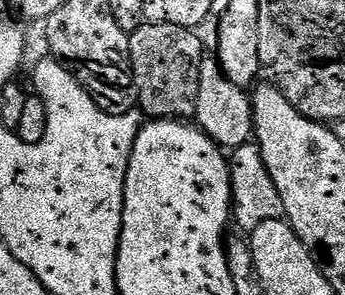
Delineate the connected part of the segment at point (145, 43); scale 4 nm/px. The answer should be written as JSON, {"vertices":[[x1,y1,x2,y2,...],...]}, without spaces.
{"vertices":[[147,21,130,34,133,87,138,91,141,113,147,119,194,118,200,96,200,64,204,57,202,42,194,34,197,33,189,26]]}

